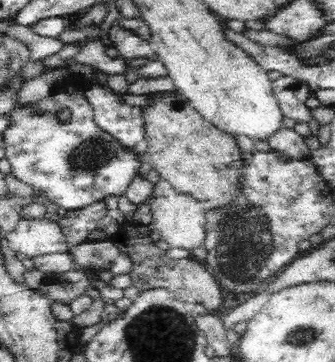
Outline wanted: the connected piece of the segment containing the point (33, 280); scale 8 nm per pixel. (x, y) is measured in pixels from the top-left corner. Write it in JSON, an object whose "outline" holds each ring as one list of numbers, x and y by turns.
{"outline":[[34,268,24,272,22,285,27,289,41,291,51,302,61,301,69,304,70,300,85,293,87,284,92,280,90,273,83,270,69,270,59,274]]}

